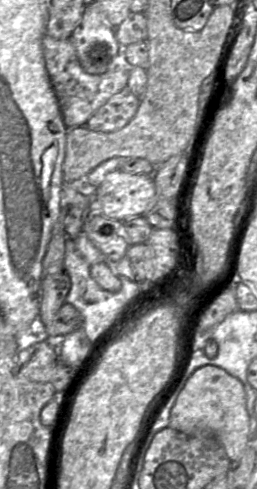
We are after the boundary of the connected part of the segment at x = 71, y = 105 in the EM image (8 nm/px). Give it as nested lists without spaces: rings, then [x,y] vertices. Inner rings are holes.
[[[48,34],[42,39],[45,66],[56,93],[64,124],[68,128],[86,126],[90,117],[113,95],[127,87],[129,67],[121,64],[102,74],[87,73],[81,66],[71,39],[55,39]]]

